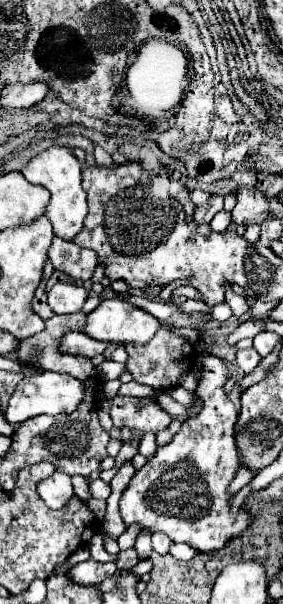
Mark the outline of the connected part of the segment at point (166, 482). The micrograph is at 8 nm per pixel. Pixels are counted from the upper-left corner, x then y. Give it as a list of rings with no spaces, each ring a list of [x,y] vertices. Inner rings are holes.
[[[210,353],[200,355],[196,363],[198,363],[198,369],[202,369],[196,395],[204,401],[204,407],[194,419],[184,421],[180,431],[174,435],[174,439],[168,445],[160,447],[156,455],[148,459],[148,463],[142,469],[136,471],[136,475],[132,477],[132,481],[128,483],[126,491],[120,497],[120,515],[126,525],[138,523],[142,529],[150,529],[152,533],[156,531],[166,533],[174,543],[186,543],[196,551],[210,553],[226,545],[228,539],[232,539],[234,535],[242,533],[252,521],[252,517],[246,515],[244,511],[240,511],[238,515],[230,515],[230,499],[226,495],[230,481],[240,469],[238,451],[234,449],[234,423],[236,423],[238,411],[222,391],[228,379],[228,371],[224,363]]]

